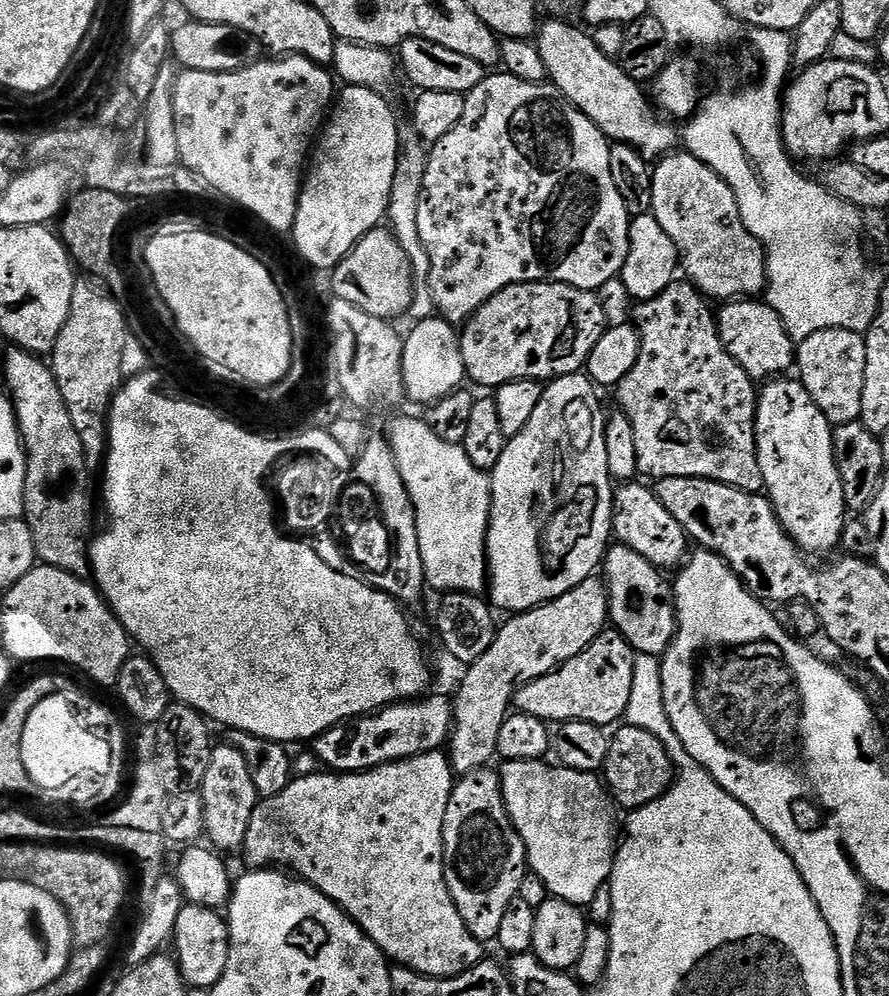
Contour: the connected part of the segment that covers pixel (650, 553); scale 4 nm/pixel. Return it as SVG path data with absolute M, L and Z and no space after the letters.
M624 482L615 489L612 510L612 530L615 539L642 554L642 558L646 558L646 562L650 562L655 568L679 569L689 555L690 537L678 522L678 518L674 518L674 514L670 514L670 510L662 506L655 491L649 485L647 488L644 484L636 483Z

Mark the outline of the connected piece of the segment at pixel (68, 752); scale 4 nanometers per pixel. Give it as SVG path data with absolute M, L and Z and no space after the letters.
M51 696L38 702L26 720L23 762L33 785L43 790L46 786L64 784L64 780L72 780L72 776L79 772L104 772L104 768L108 768L108 748L79 728L76 720L72 720L64 700L55 700Z

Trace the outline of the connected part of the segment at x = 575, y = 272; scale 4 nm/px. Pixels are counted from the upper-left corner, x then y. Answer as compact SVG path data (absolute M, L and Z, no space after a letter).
M488 74L484 81L467 93L466 110L462 122L446 134L446 138L431 145L428 165L424 175L424 193L420 195L418 206L418 234L421 249L428 251L428 289L436 299L435 311L439 319L448 321L453 326L463 325L494 294L498 294L511 284L530 284L533 282L551 282L569 284L583 292L596 292L603 284L614 281L621 275L627 254L630 250L630 217L618 186L614 186L614 177L610 175L610 150L612 144L602 130L586 114L582 114L560 93L551 82L535 84L522 82L507 74Z

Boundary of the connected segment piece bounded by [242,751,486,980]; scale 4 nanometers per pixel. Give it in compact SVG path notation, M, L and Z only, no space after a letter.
M443 751L427 752L409 760L395 760L392 764L383 764L380 768L371 768L369 772L346 772L333 774L328 770L317 770L311 774L300 774L291 784L282 790L282 794L261 799L256 805L254 814L250 818L250 826L246 830L246 838L242 845L242 853L252 866L283 866L291 870L299 879L313 884L326 898L330 898L340 907L358 927L380 948L389 961L397 965L413 968L423 976L433 976L445 980L448 976L461 976L485 959L485 945L472 936L471 930L462 918L458 906L454 902L450 891L450 876L444 873L444 823L446 810L452 797L454 787L454 773L452 761Z

